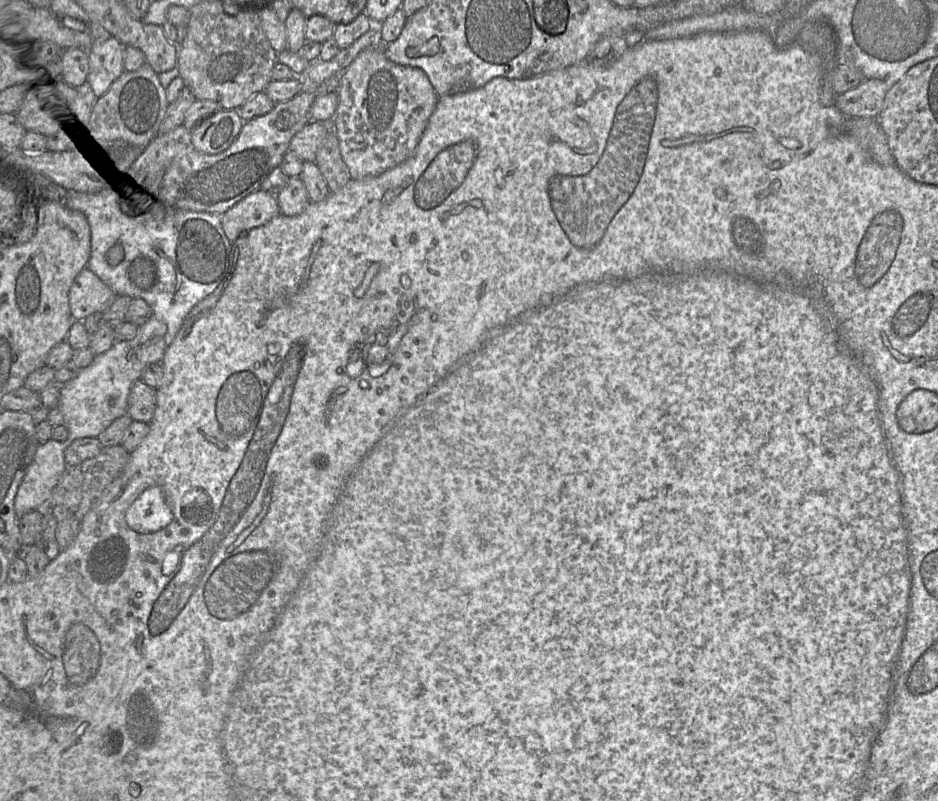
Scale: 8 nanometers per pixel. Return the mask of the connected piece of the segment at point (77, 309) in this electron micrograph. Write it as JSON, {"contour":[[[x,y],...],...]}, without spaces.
{"contour":[[[87,266],[76,276],[69,291],[70,311],[75,321],[92,313],[103,313],[117,295]]]}

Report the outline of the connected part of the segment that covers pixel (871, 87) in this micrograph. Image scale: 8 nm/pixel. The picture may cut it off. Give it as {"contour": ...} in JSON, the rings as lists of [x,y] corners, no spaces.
{"contour":[[[867,79],[837,95],[835,105],[847,117],[877,118],[889,89],[883,80]]]}

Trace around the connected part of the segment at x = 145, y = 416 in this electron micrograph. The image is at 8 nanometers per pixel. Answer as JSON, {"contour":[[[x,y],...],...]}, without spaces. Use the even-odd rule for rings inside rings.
{"contour":[[[141,379],[136,380],[127,400],[127,415],[133,420],[149,424],[157,406],[156,389],[149,387]]]}

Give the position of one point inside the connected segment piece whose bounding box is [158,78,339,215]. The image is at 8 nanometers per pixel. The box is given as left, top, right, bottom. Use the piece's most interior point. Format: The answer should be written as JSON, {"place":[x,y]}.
{"place":[195,181]}

